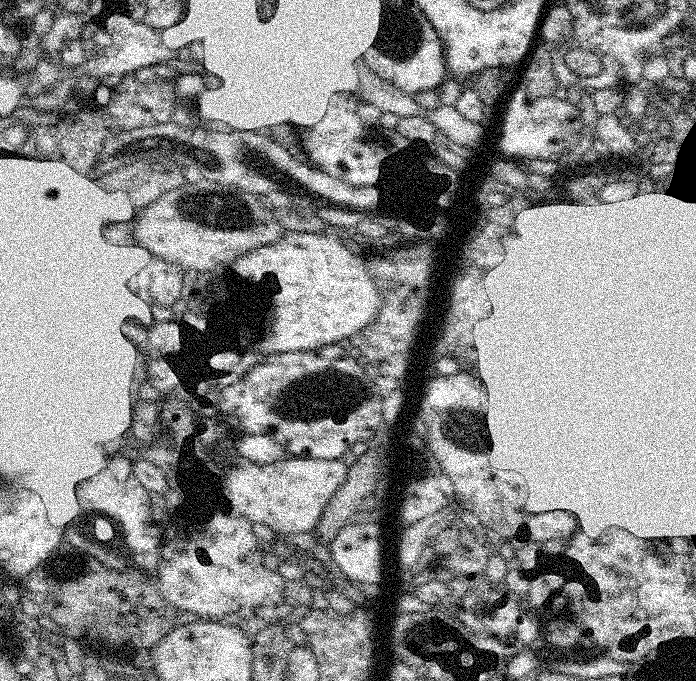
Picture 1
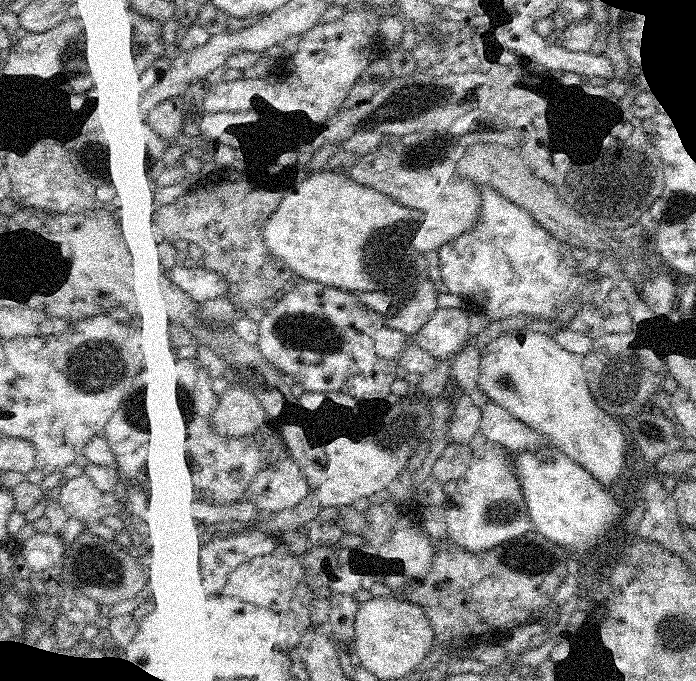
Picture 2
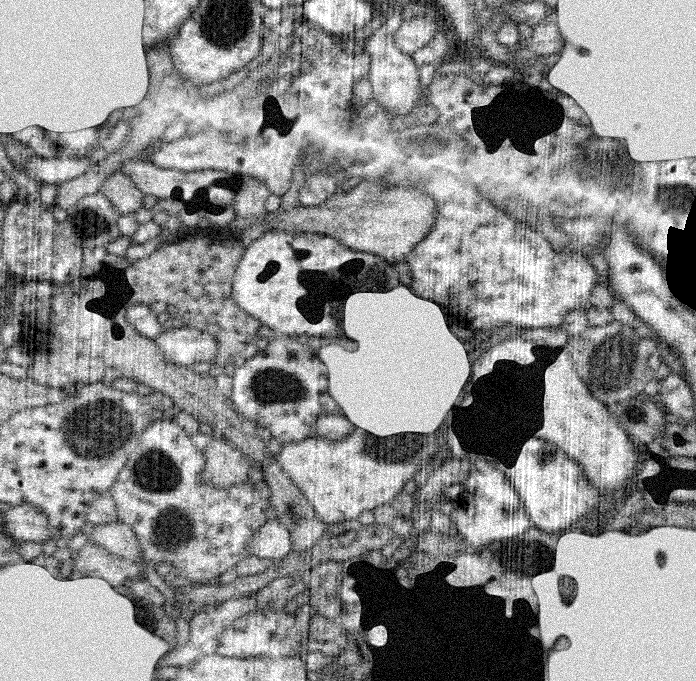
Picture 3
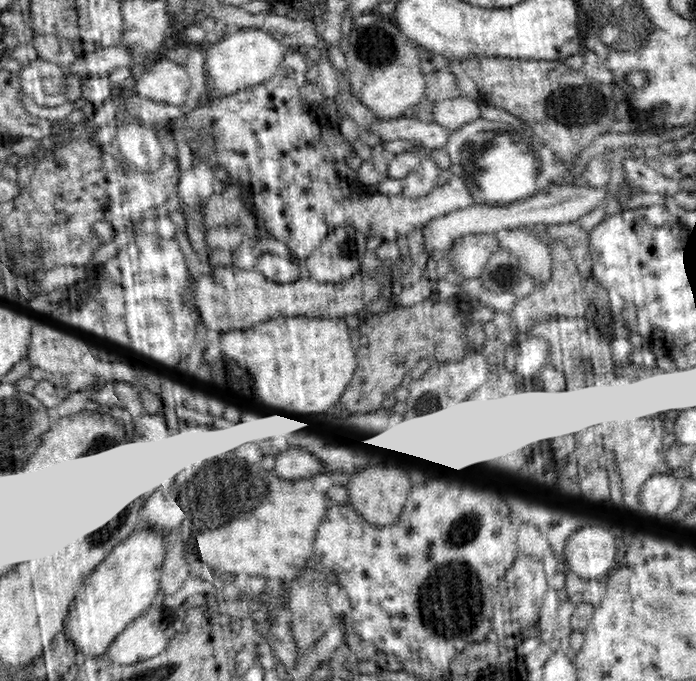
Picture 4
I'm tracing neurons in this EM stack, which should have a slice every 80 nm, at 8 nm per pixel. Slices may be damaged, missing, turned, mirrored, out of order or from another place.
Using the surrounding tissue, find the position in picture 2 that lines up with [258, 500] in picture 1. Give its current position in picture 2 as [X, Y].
[359, 474]

